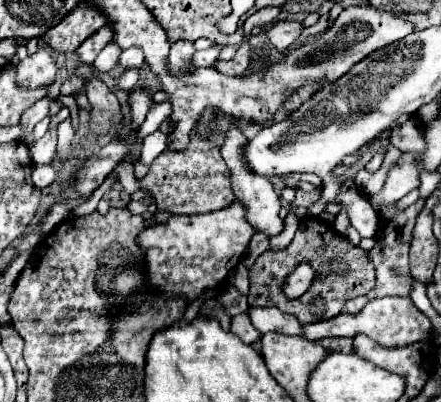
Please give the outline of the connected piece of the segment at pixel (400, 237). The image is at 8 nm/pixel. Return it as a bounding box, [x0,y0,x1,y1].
[344,197,424,315]

